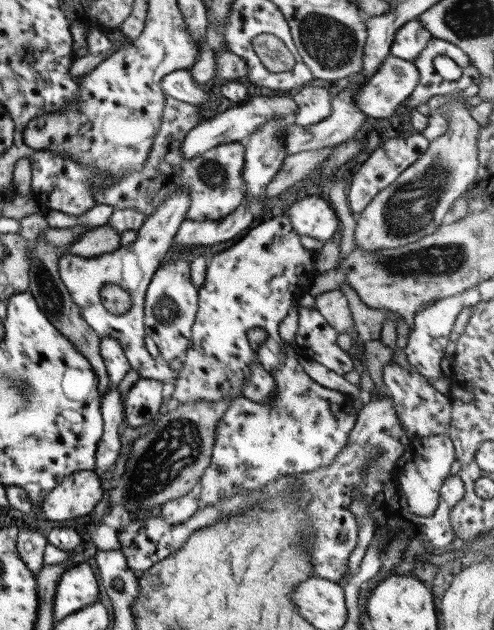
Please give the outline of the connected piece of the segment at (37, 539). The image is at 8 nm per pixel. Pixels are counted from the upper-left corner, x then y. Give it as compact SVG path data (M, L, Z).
M20 529L17 533L16 551L18 557L36 577L43 566L43 551L47 545L47 539L40 532L32 529Z

